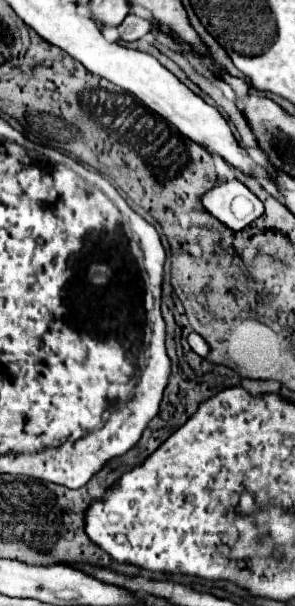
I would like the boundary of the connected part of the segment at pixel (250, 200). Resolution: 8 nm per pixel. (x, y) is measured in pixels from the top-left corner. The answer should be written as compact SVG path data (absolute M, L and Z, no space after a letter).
M228 180L214 186L202 196L204 210L222 222L226 228L238 232L262 216L262 202L238 180Z

